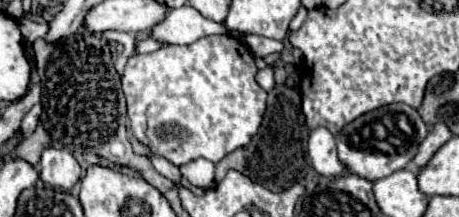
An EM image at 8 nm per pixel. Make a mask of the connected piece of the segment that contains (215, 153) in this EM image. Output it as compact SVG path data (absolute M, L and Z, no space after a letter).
M231 34L205 36L187 46L167 44L151 54L133 54L125 64L121 78L131 122L129 130L151 154L169 160L177 168L189 164L189 160L197 160L197 156L217 164L229 152L247 146L259 130L267 92L255 82L255 74L257 66L251 52Z

